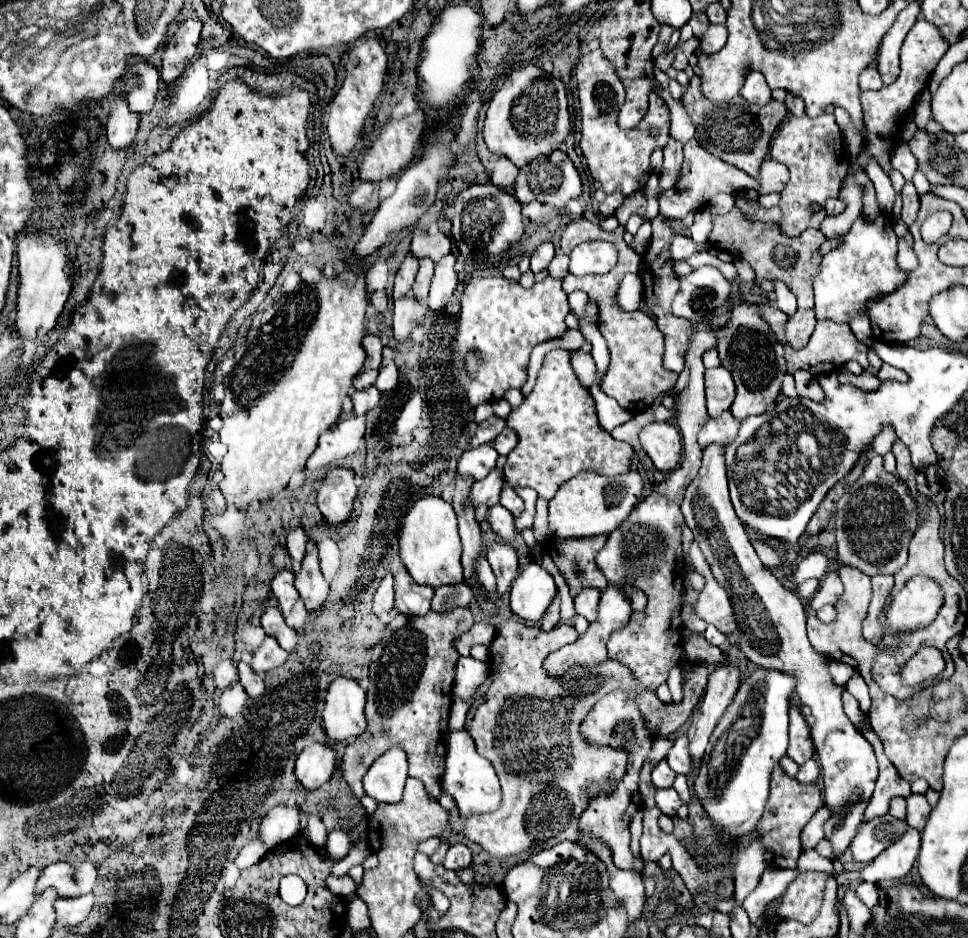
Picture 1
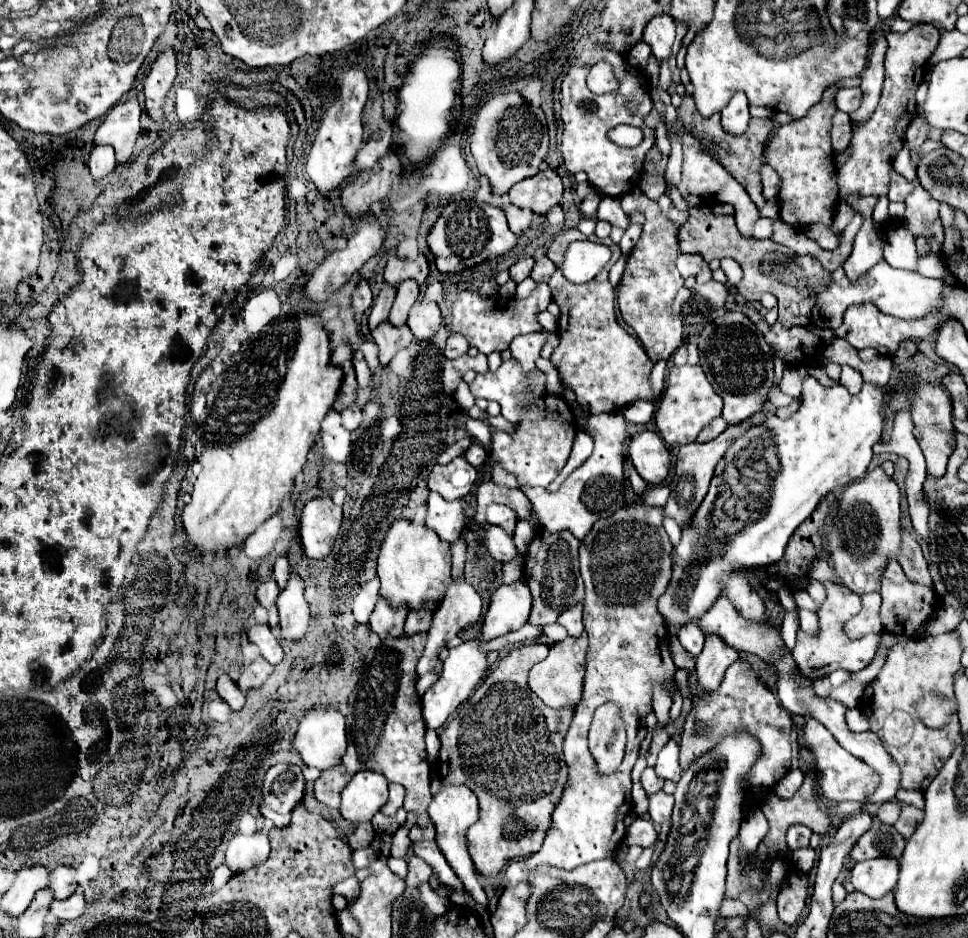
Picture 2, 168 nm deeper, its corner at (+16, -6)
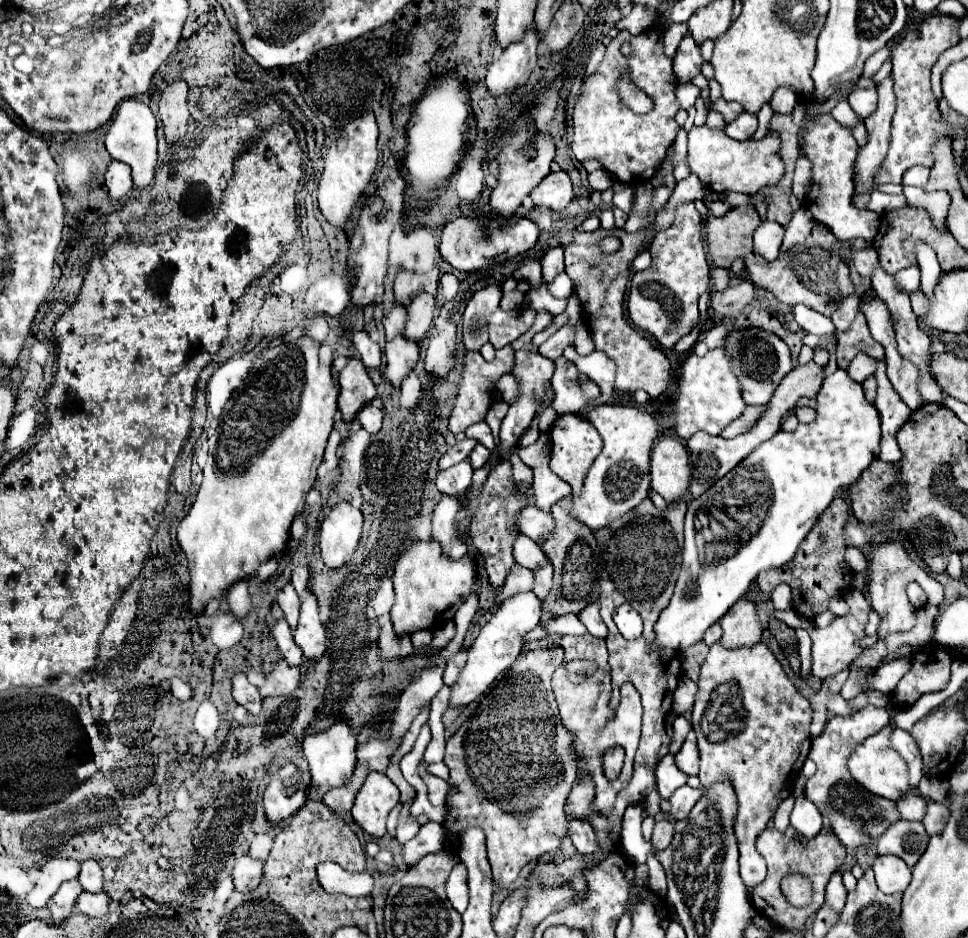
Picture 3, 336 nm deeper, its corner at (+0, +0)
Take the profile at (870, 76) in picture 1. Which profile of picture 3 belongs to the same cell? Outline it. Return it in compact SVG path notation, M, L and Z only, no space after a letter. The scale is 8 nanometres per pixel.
M856 88L850 92L848 102L860 118L866 118L876 110L876 88Z

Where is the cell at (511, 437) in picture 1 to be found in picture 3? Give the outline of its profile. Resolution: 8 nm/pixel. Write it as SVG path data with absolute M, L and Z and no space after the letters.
M476 444L476 448L470 454L470 464L474 468L482 468L488 462L488 458L490 458L490 450L486 446L482 446L482 444Z

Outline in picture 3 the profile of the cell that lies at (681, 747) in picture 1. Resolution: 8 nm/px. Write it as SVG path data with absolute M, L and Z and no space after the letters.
M690 732L686 736L686 742L682 744L680 752L674 756L676 758L676 766L688 774L688 776L696 776L698 774L698 748L696 748L696 734Z

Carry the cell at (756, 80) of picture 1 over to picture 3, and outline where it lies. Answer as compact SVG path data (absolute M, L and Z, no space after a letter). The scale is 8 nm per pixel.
M744 110L734 122L730 122L726 126L724 132L730 138L734 138L734 140L748 140L756 130L758 130L758 118L756 118L756 114Z

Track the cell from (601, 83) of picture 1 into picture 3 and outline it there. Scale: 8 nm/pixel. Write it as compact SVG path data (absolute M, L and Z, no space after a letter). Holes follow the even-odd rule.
M650 28L638 36L630 36L622 32L616 36L608 48L604 60L598 64L596 72L586 78L582 92L574 106L574 136L572 136L572 152L578 162L598 160L606 172L610 172L616 180L636 186L640 182L650 180L662 158L668 152L670 142L676 138L678 124L674 120L680 104L674 96L676 76L672 72L672 60L666 58L662 46L662 32ZM630 42L632 54L624 56L620 52L622 44ZM622 70L630 70L632 82L642 88L648 96L654 98L654 110L650 114L638 116L628 110L616 92L616 80Z

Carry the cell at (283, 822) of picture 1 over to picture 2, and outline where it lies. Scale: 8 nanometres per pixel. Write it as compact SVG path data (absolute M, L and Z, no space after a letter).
M256 832L250 836L236 834L228 844L224 864L232 870L232 874L240 874L262 864L268 858L268 850L270 846L266 832Z

